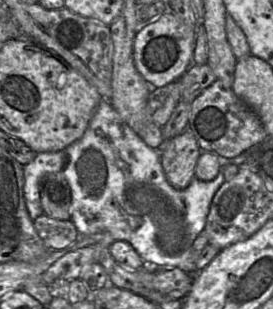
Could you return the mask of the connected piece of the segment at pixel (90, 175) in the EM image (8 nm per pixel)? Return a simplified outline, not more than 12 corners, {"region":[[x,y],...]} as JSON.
{"region":[[102,99],[83,136],[24,167],[64,176],[80,236],[108,232],[146,264],[196,274],[224,168],[185,189]]}

